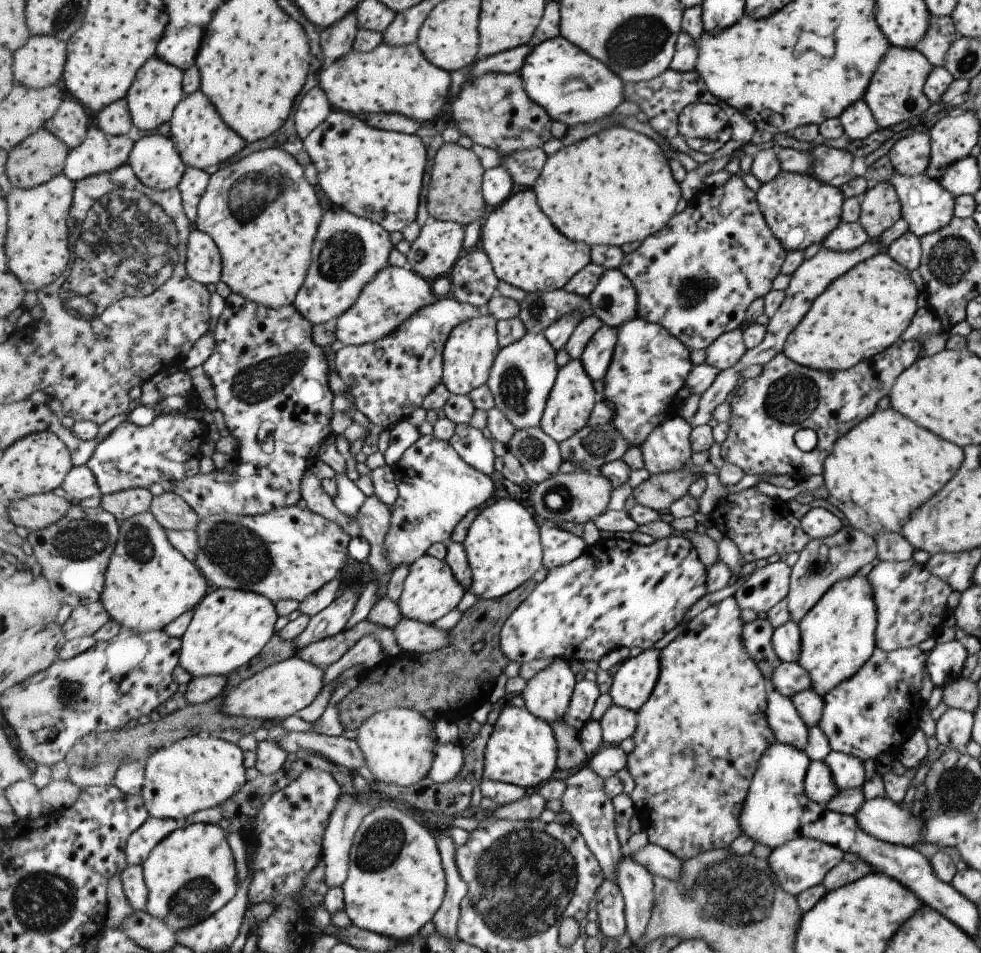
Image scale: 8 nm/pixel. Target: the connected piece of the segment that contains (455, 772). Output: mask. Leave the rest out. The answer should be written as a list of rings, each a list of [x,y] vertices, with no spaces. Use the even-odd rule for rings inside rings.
[[[457,743],[439,745],[429,776],[436,783],[446,783],[462,773],[465,764],[464,748]]]

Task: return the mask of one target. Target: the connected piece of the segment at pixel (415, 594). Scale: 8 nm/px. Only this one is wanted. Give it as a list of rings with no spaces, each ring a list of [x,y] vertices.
[[[427,553],[410,566],[404,591],[398,603],[402,613],[408,619],[433,624],[439,618],[443,618],[445,614],[449,614],[451,610],[457,609],[466,592],[466,588],[458,581],[458,578],[455,578],[449,563]]]

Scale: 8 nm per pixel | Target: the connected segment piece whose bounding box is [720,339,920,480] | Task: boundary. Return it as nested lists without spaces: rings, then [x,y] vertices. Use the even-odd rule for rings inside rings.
[[[897,339],[874,357],[833,373],[801,366],[779,351],[760,366],[760,373],[755,378],[744,380],[731,396],[730,433],[720,446],[721,456],[725,462],[740,466],[746,474],[769,474],[794,480],[822,474],[823,461],[831,454],[834,442],[875,411],[877,402],[888,394],[897,375],[918,359],[919,348],[920,344],[915,341]],[[800,428],[811,428],[816,434],[816,445],[808,452],[802,452],[793,443],[793,434]]]

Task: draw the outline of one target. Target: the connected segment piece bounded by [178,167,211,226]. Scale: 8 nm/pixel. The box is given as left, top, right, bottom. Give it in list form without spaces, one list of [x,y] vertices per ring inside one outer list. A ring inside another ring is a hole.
[[[187,167],[178,189],[181,191],[183,204],[193,226],[198,219],[198,206],[207,190],[211,175],[195,167]]]

